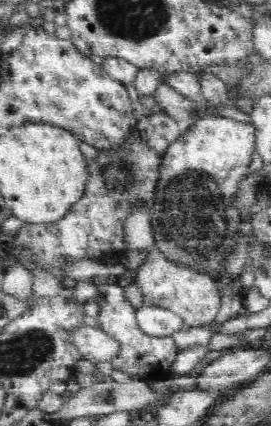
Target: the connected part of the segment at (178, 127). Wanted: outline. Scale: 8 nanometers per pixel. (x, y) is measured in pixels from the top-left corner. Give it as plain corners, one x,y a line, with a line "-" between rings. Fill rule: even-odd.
164,112
148,113
132,124
142,132
142,139
155,148
156,152
165,152
183,131
183,125

